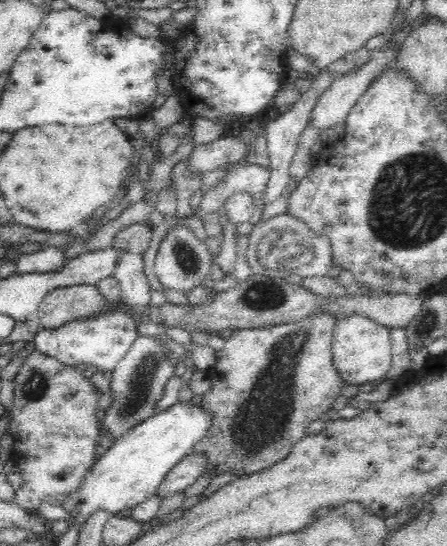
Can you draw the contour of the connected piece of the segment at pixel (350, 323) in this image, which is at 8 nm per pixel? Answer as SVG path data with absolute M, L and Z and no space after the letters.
M352 314L340 318L334 325L332 341L333 364L348 384L364 384L384 378L390 371L392 350L390 329L364 315Z

